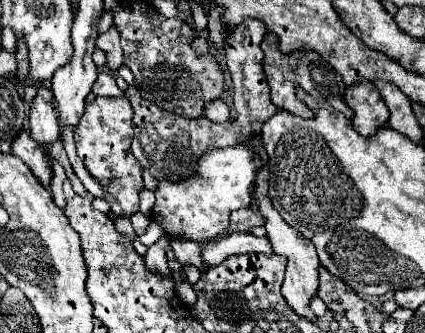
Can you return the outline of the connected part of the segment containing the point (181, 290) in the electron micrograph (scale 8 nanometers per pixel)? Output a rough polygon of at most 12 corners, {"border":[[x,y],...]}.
{"border":[[187,280],[176,284],[178,298],[193,306],[196,294]]}

